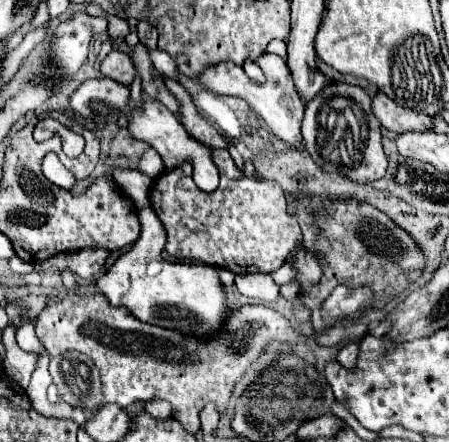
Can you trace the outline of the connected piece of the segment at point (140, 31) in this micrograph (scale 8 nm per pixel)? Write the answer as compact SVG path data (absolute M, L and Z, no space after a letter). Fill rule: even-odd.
M139 21L137 23L137 35L139 35L139 41L147 45L147 49L157 47L157 31L155 31L153 25L149 25L145 21Z

